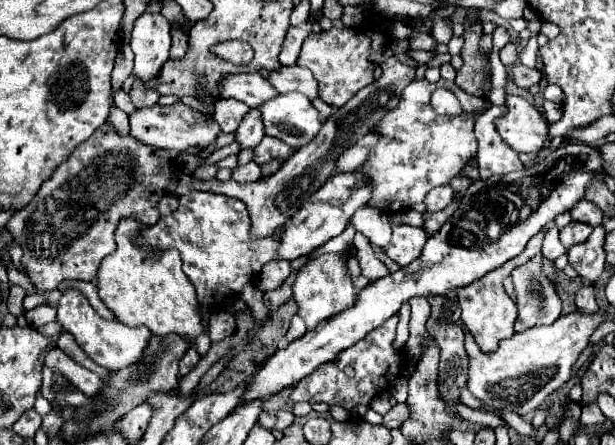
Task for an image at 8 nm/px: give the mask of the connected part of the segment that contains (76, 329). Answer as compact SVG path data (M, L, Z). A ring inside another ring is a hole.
M78 289L64 291L64 295L58 303L58 317L56 319L62 323L62 327L68 333L74 335L76 343L84 349L84 353L92 361L96 361L98 365L112 369L112 371L132 367L134 363L138 363L140 355L142 355L142 343L148 343L152 337L152 333L146 327L128 327L120 321L102 319Z

